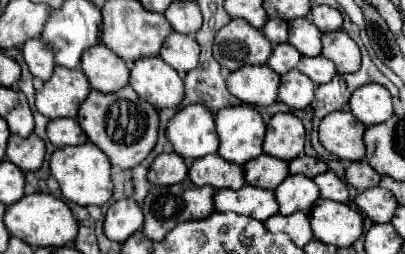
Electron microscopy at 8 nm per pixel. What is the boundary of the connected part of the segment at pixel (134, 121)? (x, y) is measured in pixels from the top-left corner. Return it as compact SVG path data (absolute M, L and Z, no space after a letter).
M130 85L110 95L92 89L78 111L78 123L88 135L88 141L100 147L108 155L110 163L120 169L134 169L140 161L148 157L148 153L158 141L160 127L158 111L148 105L148 101L140 101L140 97L136 97Z

